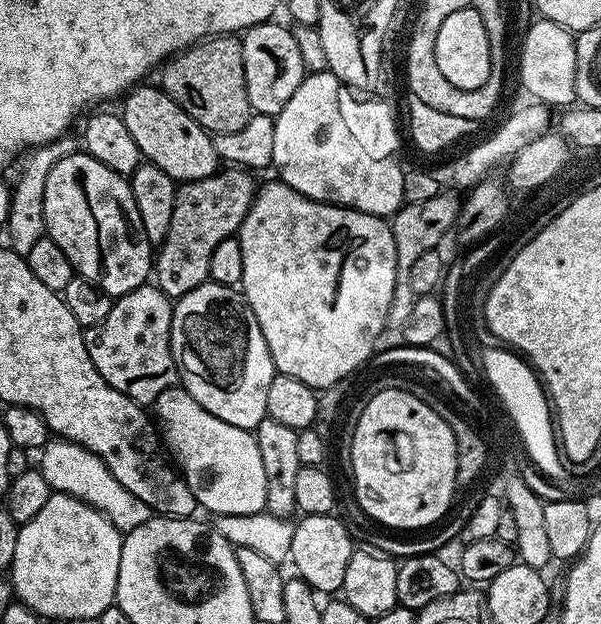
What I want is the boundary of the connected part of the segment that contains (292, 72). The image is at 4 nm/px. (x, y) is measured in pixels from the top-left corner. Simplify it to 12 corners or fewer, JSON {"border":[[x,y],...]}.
{"border":[[278,20],[241,35],[253,113],[277,116],[308,73]]}

